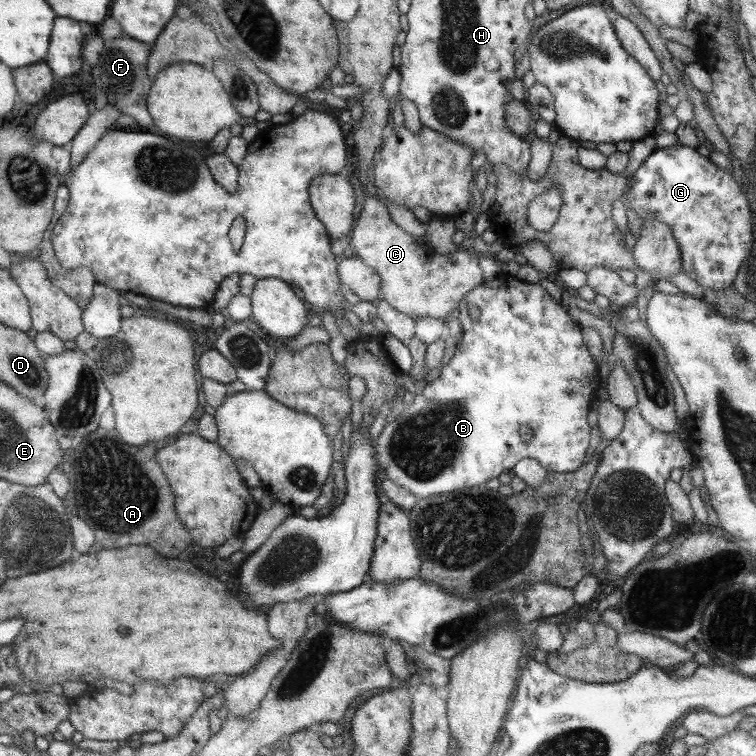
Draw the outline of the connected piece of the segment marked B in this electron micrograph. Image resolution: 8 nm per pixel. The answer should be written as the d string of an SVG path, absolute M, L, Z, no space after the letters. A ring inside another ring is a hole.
M502 273L491 281L484 281L480 286L466 293L460 305L457 306L457 310L457 318L463 334L461 342L456 345L454 355L449 361L444 362L443 366L440 366L433 376L427 379L423 391L413 395L412 404L404 406L402 412L393 421L386 423L379 436L373 441L376 466L379 466L379 470L384 472L385 476L399 488L404 488L406 492L410 492L417 498L427 498L431 494L445 494L445 492L459 490L459 488L471 488L471 486L477 486L477 484L491 480L491 478L497 478L501 472L511 470L513 465L521 459L536 460L546 471L556 473L571 473L575 469L579 469L579 464L583 462L583 454L585 454L587 444L589 444L587 410L589 410L591 400L595 400L593 398L595 390L600 388L593 358L589 356L589 352L587 352L587 348L581 340L579 326L567 316L567 312L557 302L553 302L553 298L541 286L520 282L515 278L509 280L509 276ZM469 304L479 310L479 317L476 321L469 317L467 311ZM521 426L531 430L532 437L527 441L523 441L519 437Z

